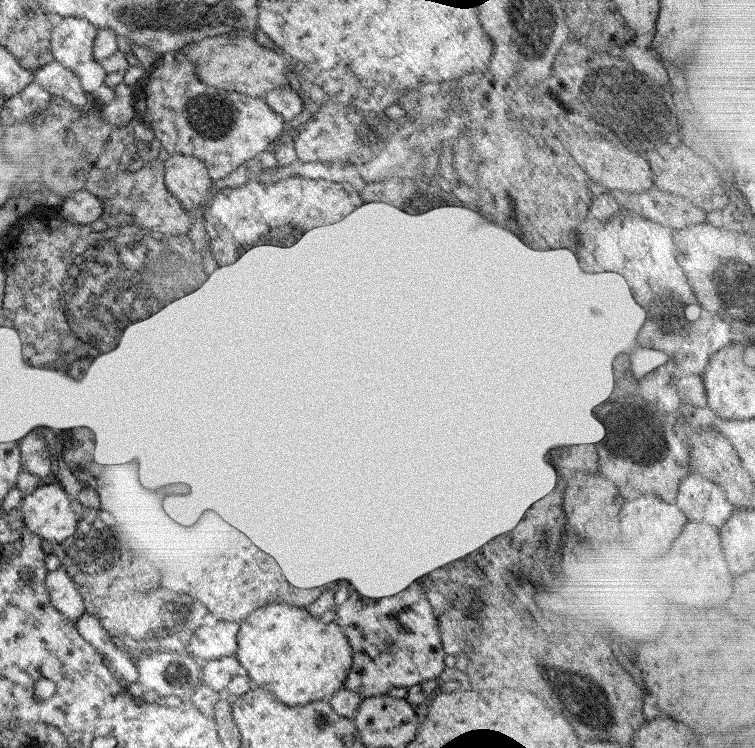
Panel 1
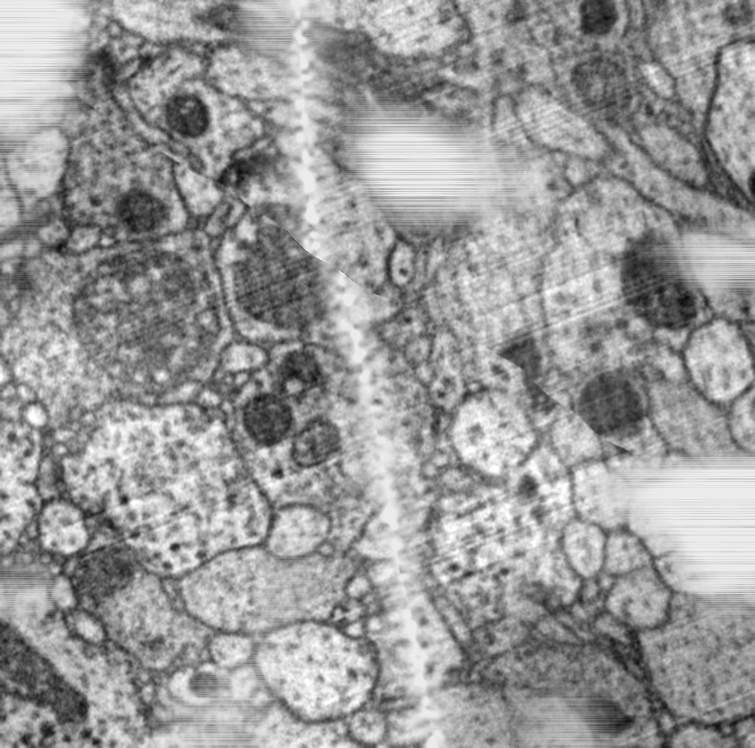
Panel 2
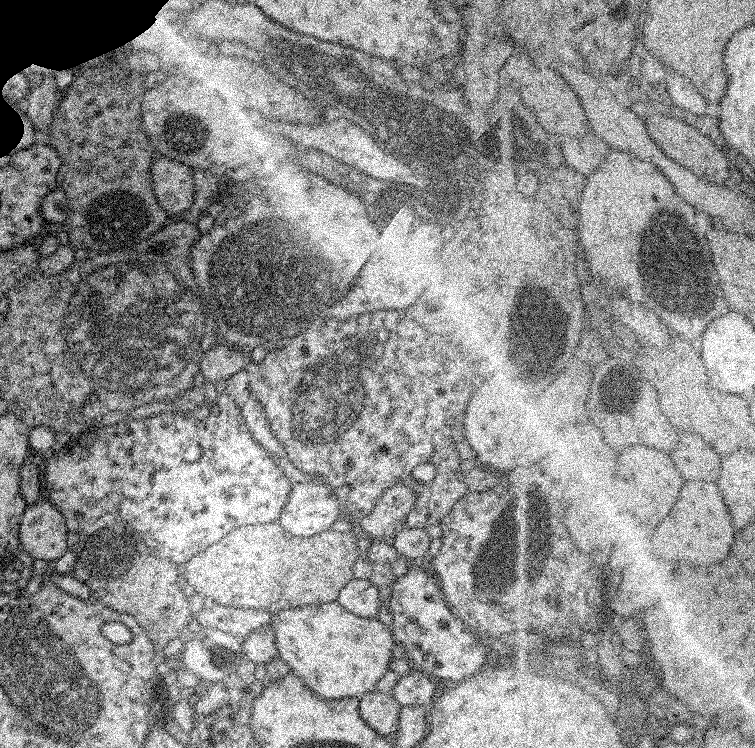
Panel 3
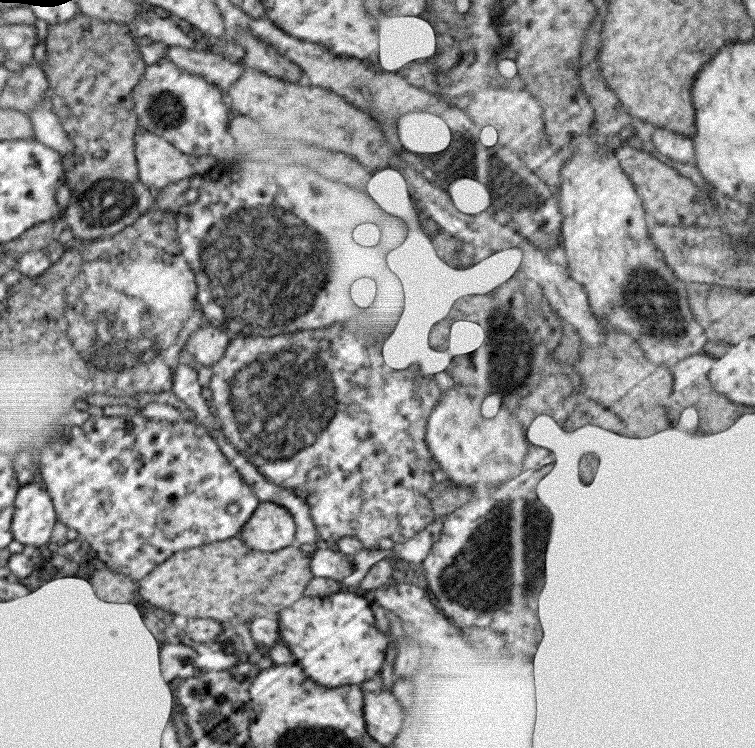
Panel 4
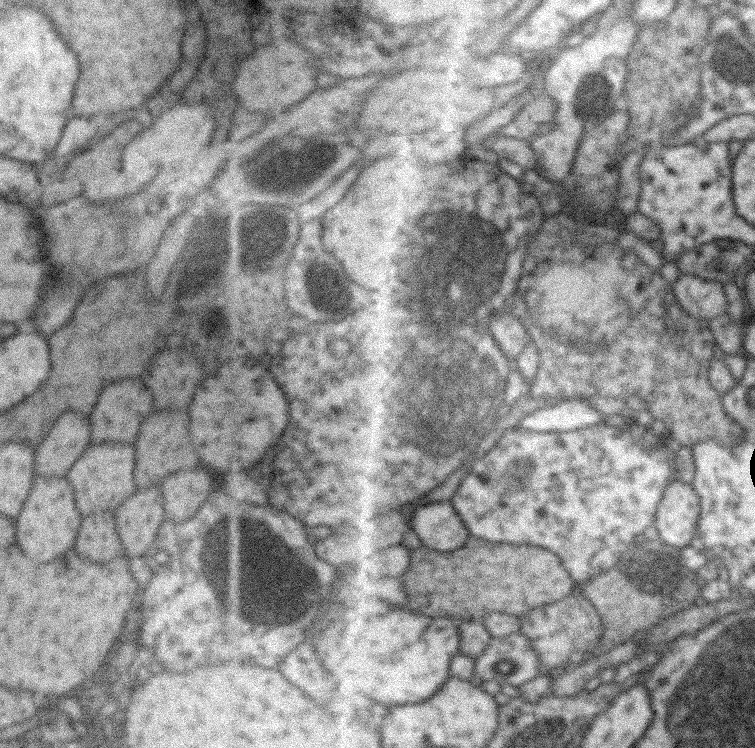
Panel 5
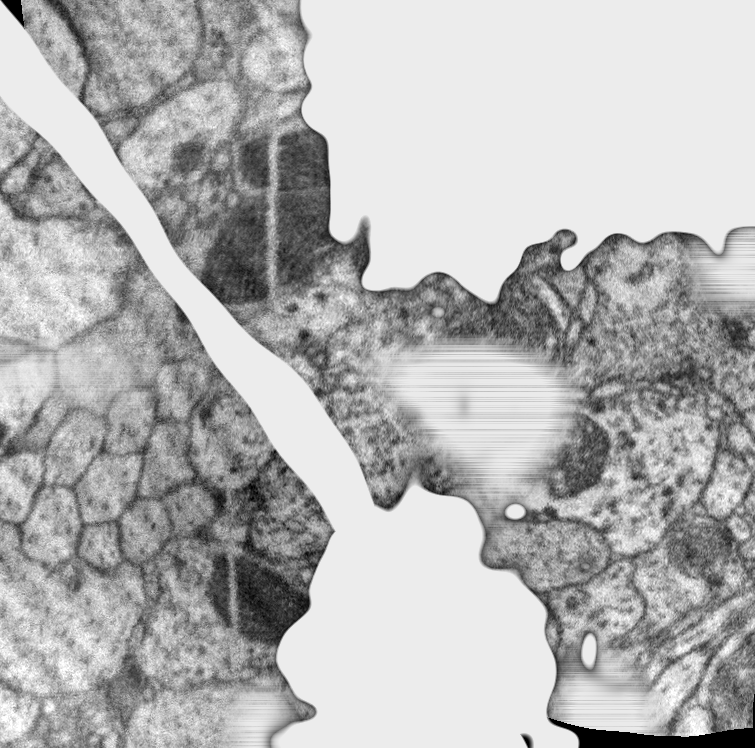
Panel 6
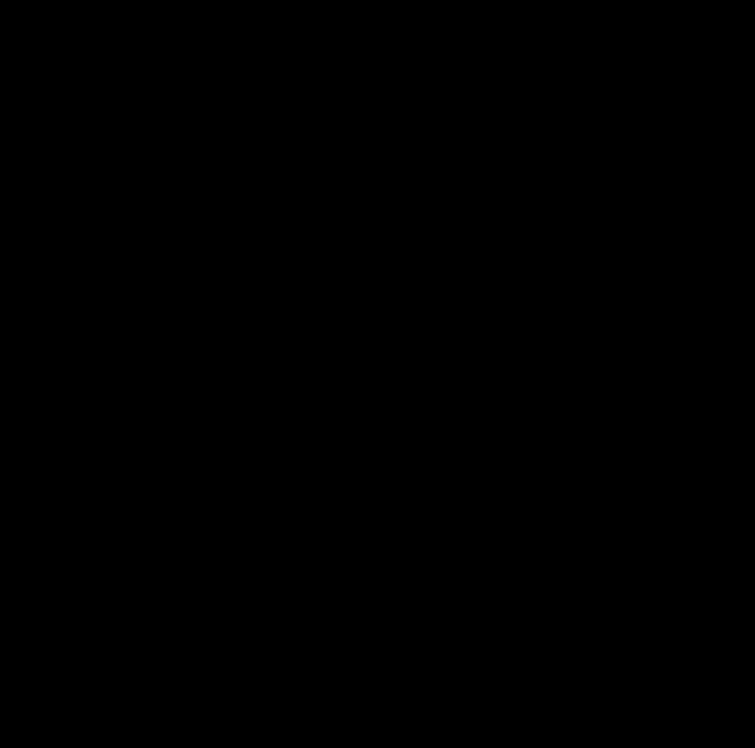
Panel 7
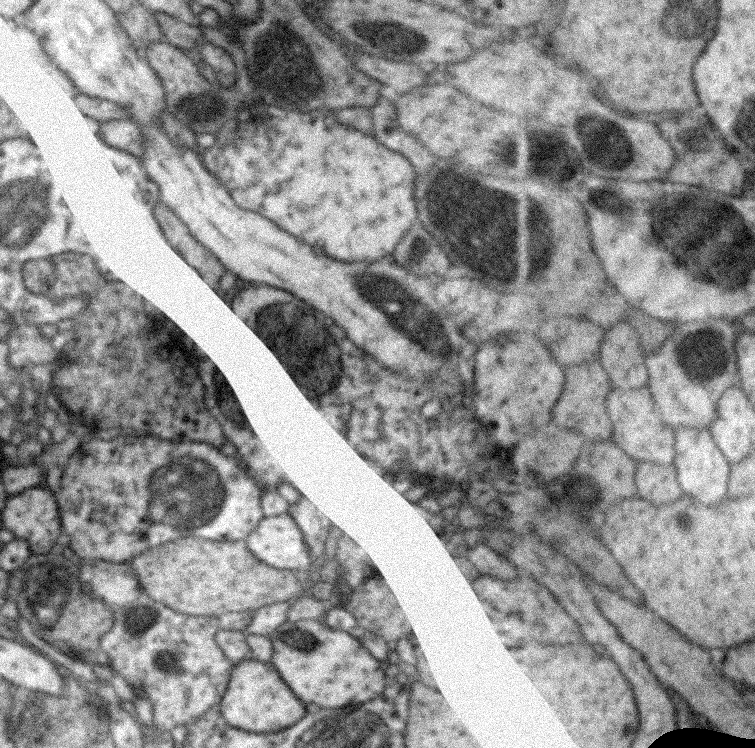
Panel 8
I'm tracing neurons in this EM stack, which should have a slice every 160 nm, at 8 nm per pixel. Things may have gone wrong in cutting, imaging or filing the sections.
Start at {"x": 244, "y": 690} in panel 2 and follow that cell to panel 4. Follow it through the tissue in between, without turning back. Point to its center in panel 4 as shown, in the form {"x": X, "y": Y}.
{"x": 263, "y": 627}

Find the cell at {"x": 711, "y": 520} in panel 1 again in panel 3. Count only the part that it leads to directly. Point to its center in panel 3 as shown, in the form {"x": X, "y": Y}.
{"x": 699, "y": 461}

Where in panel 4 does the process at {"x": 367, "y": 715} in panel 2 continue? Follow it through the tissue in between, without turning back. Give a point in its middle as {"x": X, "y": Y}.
{"x": 383, "y": 715}

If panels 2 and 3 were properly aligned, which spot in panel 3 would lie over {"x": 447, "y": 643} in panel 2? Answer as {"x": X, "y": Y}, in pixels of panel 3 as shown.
{"x": 460, "y": 639}

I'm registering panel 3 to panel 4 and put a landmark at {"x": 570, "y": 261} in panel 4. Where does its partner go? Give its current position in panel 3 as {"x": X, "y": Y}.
{"x": 594, "y": 225}

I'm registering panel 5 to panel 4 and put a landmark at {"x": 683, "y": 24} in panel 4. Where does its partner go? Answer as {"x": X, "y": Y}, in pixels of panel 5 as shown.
{"x": 76, "y": 2}

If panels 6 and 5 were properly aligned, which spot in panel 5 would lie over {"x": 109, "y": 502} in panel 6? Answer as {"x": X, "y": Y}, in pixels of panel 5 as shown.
{"x": 108, "y": 481}

